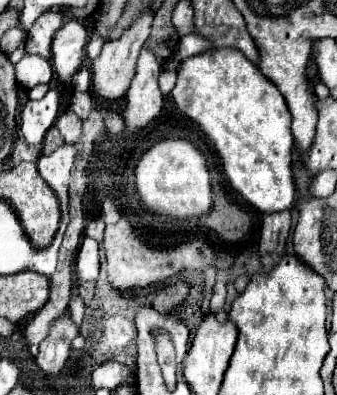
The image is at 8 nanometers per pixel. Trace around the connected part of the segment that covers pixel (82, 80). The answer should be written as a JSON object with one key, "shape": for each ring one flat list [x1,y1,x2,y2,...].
{"shape":[[82,68,80,72,76,72,76,76,72,78,72,86,74,86,74,90,88,92,88,90,90,90,90,78,92,78,92,74,88,72,88,68]]}

